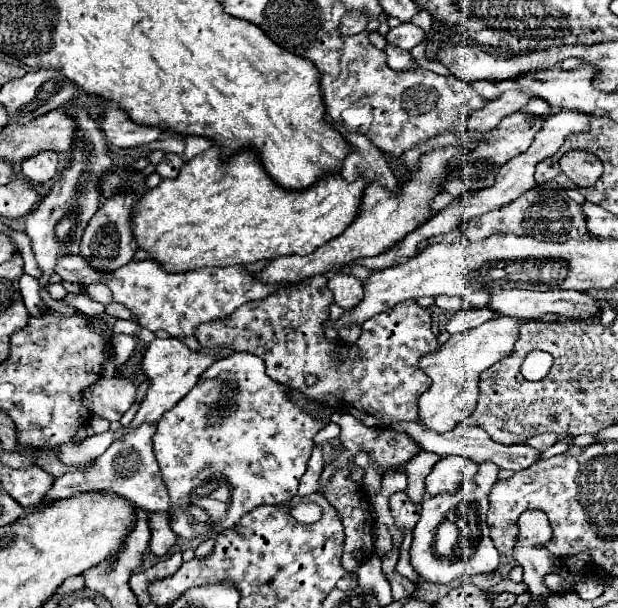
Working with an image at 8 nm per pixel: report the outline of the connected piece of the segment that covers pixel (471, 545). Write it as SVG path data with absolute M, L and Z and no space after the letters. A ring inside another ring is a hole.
M481 463L479 465L479 473L475 479L477 489L469 491L469 487L461 487L461 491L457 491L457 495L437 495L437 497L429 497L423 501L423 511L419 517L417 527L413 529L413 543L411 543L411 565L413 569L419 573L419 577L427 583L449 583L453 579L459 579L463 575L481 575L481 573L493 573L499 565L499 551L493 545L491 537L489 537L489 529L485 523L485 515L487 515L487 495L491 491L491 487L495 485L499 475L499 467L495 467L493 463ZM455 509L469 509L469 525L467 527L467 517L455 513ZM451 513L451 517L459 517L461 523L461 533L459 539L453 547L453 555L451 557L439 557L433 551L433 541L435 541L435 533L439 523L443 523L447 519L447 515Z

